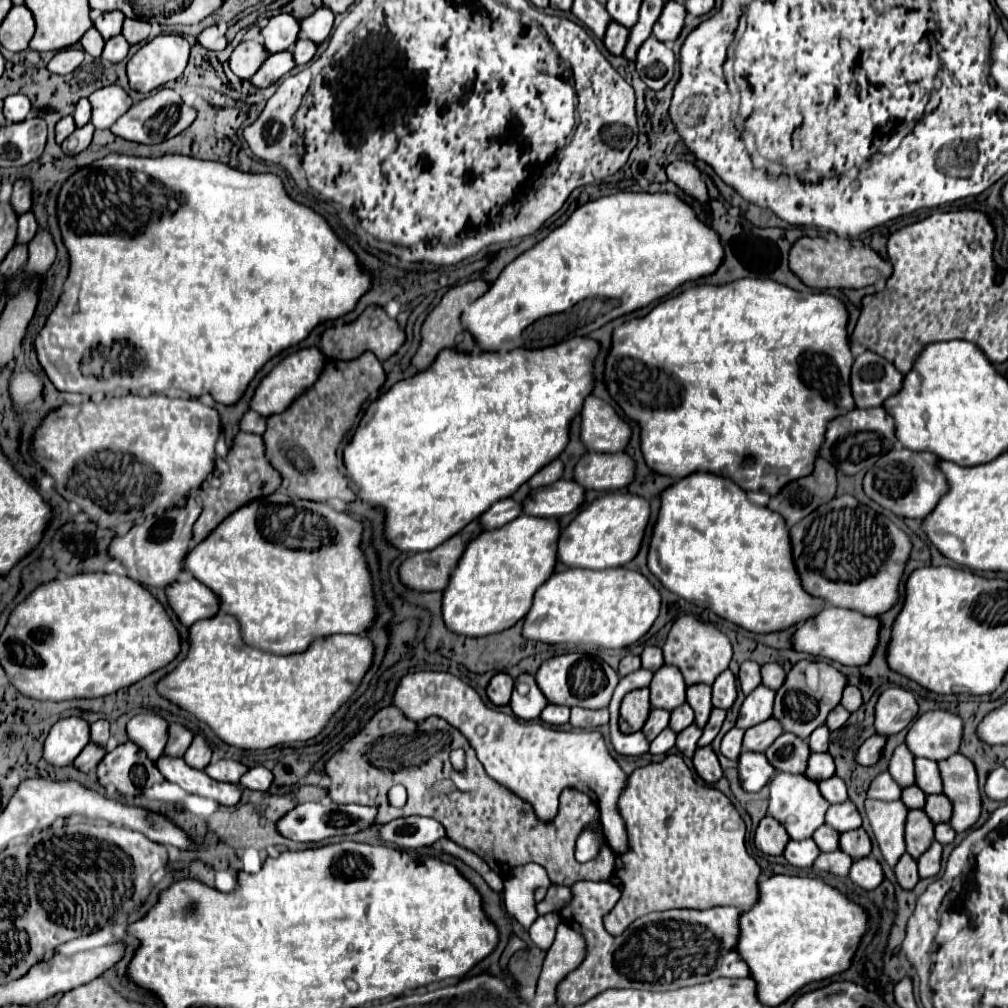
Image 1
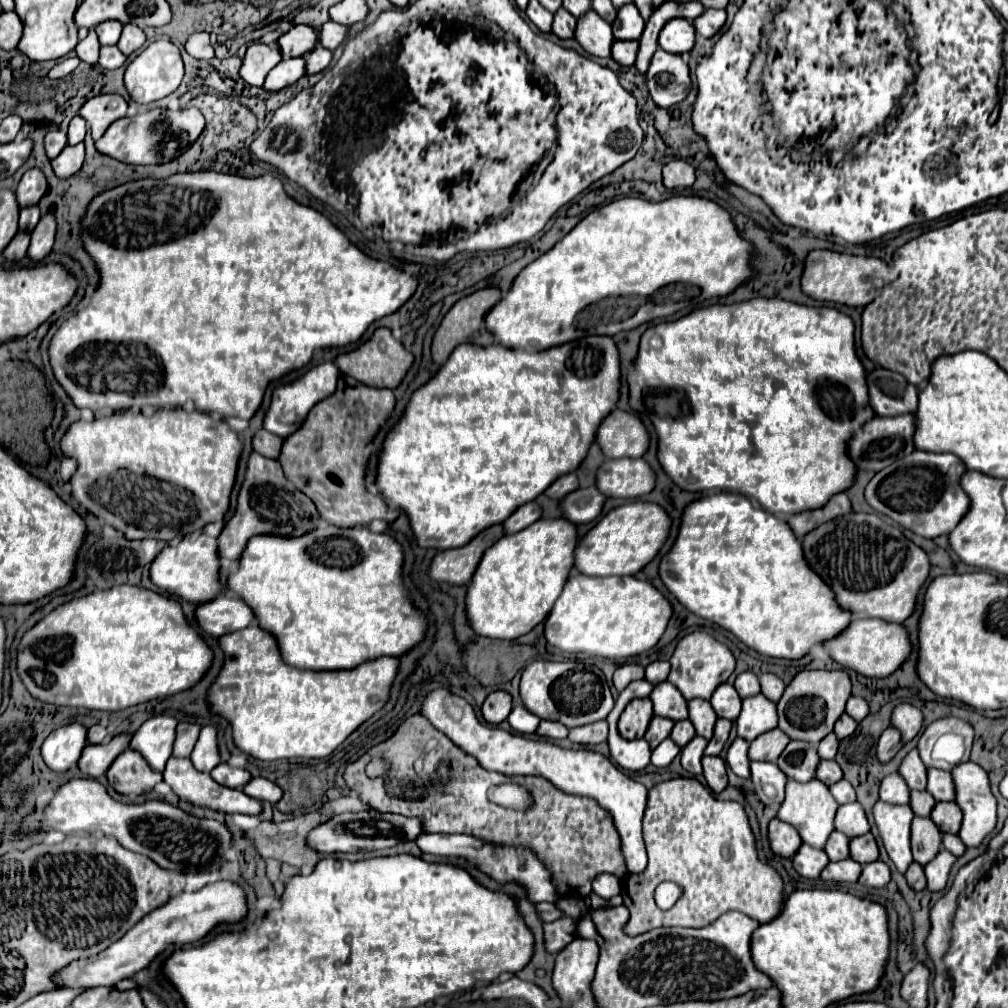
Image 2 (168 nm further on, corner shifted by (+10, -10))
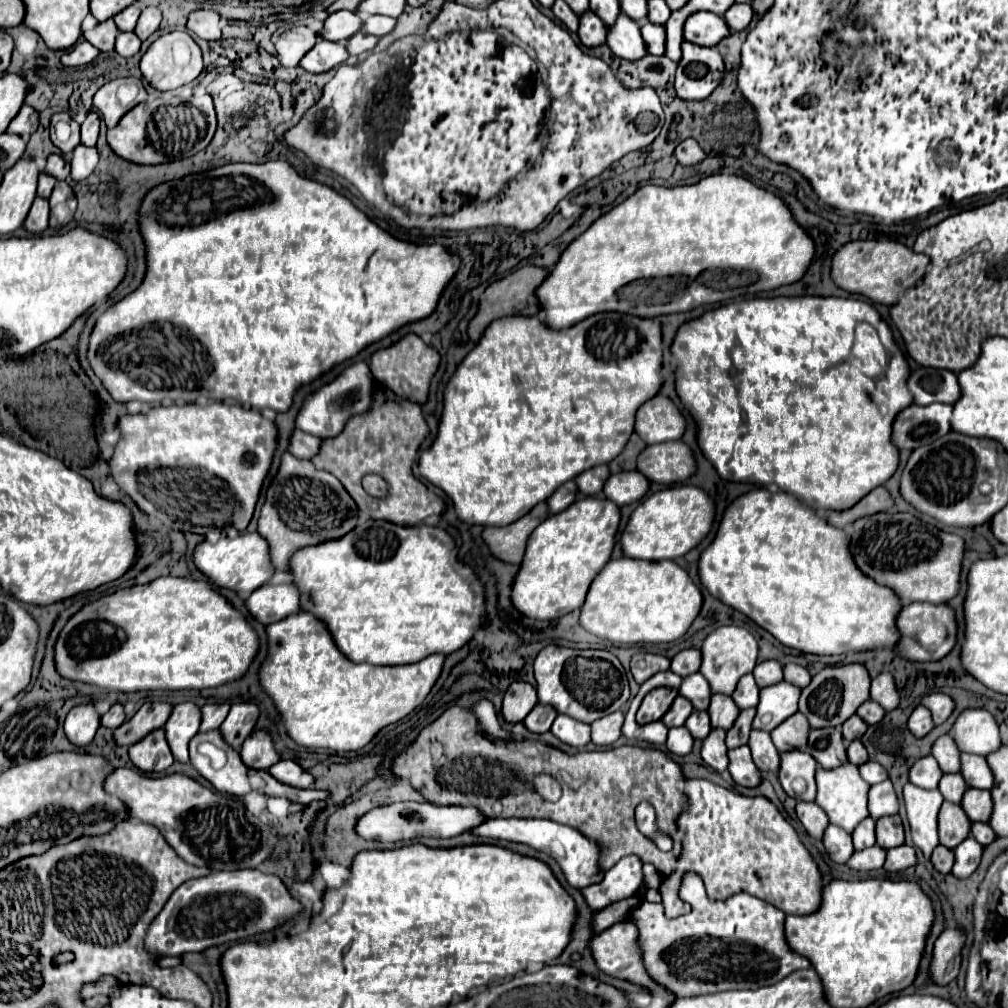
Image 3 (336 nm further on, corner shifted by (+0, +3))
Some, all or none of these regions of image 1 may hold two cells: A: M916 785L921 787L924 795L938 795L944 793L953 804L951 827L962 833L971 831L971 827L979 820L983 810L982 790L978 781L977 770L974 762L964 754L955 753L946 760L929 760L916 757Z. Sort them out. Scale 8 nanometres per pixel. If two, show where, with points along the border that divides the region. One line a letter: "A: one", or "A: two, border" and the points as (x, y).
A: two, border (938, 763), (941, 778), (944, 792)

